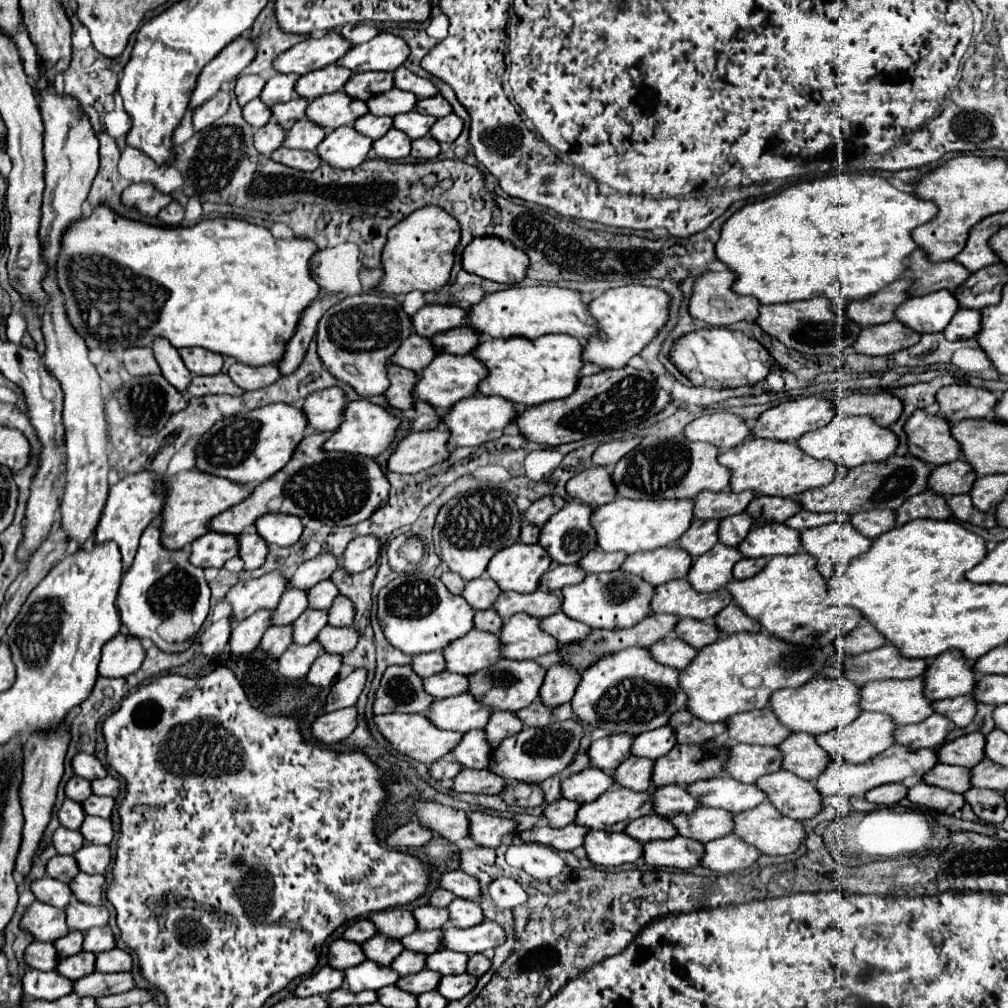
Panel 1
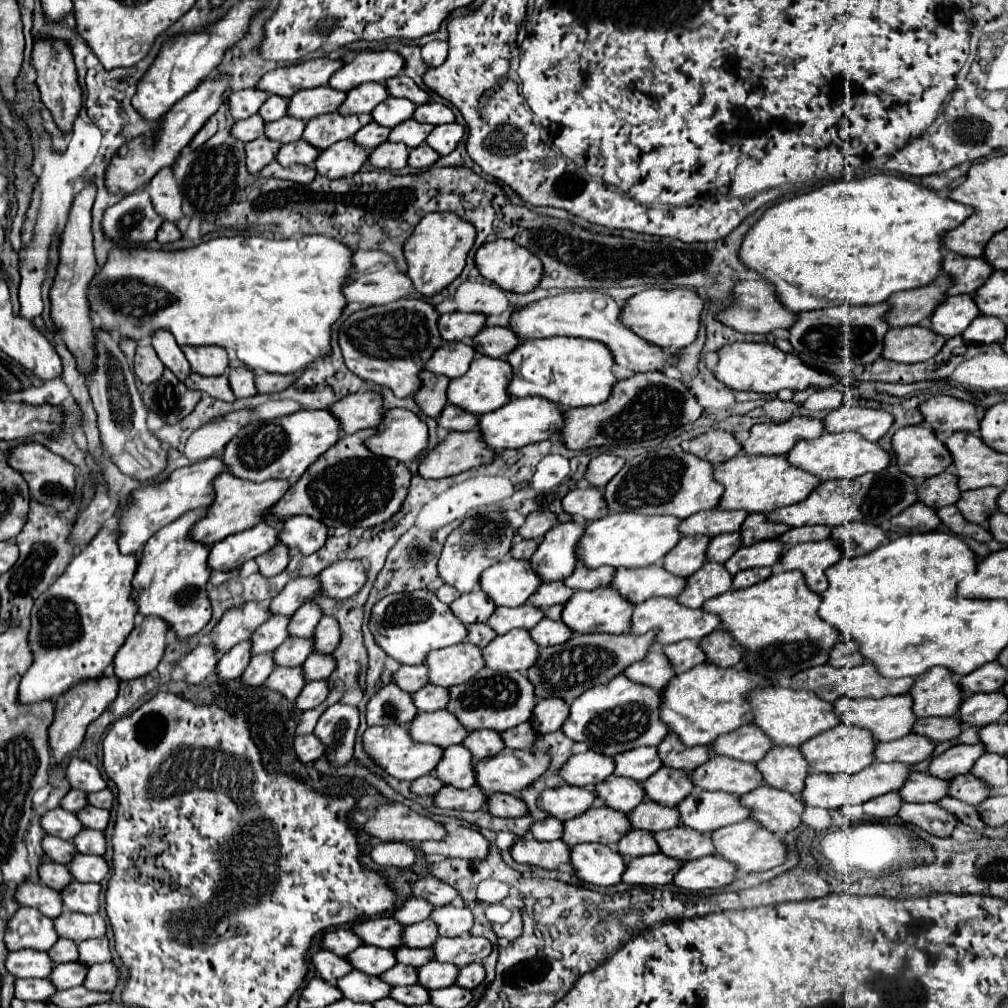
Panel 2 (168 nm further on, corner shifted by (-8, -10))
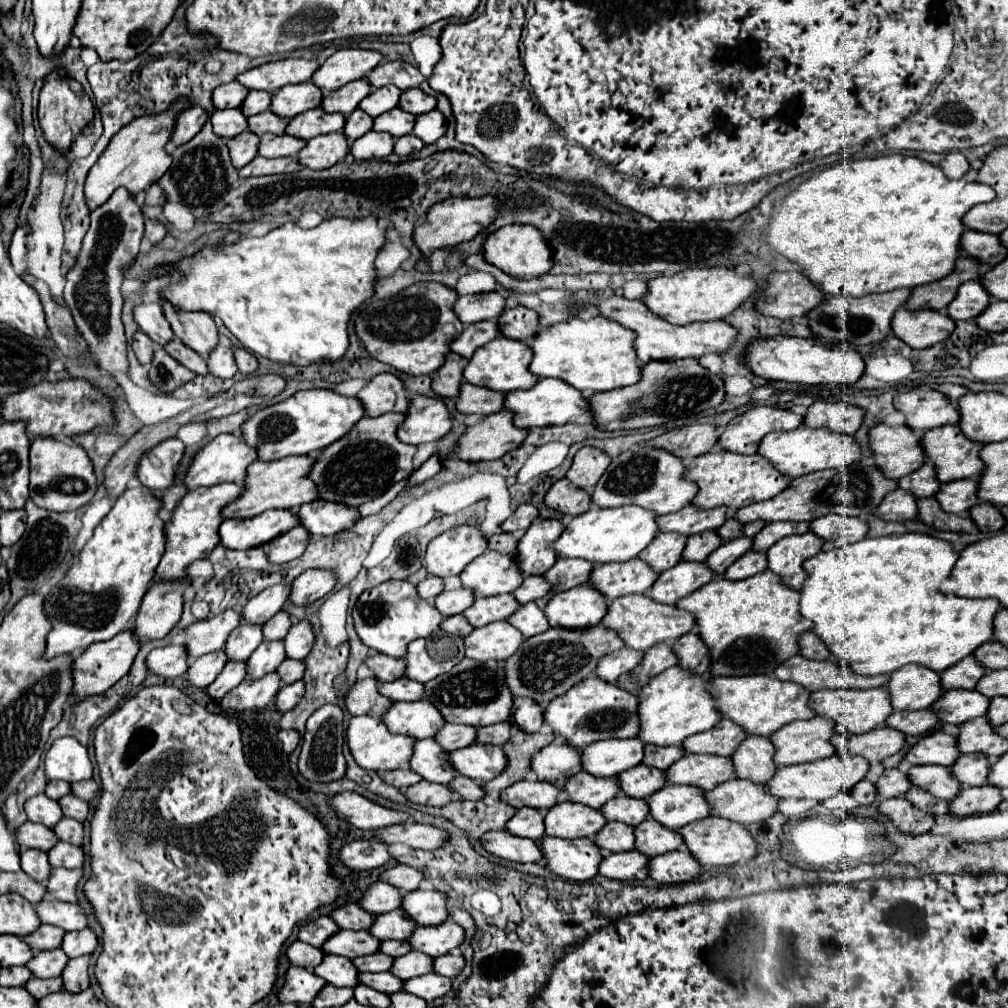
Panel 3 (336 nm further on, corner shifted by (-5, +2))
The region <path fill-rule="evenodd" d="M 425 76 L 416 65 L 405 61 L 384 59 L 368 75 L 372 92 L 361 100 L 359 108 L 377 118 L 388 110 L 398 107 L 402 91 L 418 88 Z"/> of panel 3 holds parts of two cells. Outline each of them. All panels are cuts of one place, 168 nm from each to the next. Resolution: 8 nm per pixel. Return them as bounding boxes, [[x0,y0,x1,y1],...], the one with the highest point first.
[[368,59,425,91],[359,85,401,118]]

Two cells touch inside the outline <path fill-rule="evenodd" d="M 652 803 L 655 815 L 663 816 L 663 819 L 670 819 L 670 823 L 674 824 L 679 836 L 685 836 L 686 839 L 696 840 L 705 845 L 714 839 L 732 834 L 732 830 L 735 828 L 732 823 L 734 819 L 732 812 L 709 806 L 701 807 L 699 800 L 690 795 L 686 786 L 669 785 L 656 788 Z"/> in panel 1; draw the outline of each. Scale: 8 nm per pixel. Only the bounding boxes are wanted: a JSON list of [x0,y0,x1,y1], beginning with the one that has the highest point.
[[652,785,701,819],[670,806,735,845]]

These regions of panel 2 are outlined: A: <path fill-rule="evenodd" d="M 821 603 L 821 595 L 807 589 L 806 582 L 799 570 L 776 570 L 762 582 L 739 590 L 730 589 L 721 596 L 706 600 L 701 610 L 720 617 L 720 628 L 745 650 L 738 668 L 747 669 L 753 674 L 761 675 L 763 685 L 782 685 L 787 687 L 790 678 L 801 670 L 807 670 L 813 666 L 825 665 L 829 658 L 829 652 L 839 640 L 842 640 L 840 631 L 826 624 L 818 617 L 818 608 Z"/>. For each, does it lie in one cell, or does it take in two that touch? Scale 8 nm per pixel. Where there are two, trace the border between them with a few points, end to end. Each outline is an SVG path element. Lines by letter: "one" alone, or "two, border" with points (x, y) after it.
A: one

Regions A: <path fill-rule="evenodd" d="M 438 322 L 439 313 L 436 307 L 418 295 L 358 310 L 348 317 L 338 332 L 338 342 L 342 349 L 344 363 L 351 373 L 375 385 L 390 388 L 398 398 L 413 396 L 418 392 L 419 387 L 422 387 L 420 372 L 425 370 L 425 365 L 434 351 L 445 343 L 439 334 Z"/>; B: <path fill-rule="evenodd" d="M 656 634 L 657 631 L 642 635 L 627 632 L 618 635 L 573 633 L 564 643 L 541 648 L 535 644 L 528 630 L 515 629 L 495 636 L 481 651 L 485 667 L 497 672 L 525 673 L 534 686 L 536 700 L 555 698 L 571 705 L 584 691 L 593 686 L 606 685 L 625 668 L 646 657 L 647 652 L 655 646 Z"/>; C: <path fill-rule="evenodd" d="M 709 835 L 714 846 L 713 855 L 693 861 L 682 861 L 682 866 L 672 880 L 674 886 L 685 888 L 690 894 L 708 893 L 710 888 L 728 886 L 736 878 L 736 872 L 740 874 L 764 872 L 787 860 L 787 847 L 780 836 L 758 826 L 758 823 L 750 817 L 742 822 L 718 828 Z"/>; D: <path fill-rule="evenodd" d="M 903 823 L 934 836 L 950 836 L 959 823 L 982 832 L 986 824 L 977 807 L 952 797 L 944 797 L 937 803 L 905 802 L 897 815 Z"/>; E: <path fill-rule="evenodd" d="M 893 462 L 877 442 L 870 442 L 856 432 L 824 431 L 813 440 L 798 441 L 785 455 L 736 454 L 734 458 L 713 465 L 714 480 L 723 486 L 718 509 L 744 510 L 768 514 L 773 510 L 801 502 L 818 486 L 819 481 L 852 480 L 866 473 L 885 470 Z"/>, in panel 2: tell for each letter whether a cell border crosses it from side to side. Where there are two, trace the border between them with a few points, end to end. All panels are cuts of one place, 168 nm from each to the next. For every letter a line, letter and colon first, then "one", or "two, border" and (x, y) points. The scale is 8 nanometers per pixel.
A: one
B: two, border (541, 648), (538, 651), (536, 660), (525, 673)
C: two, border (713, 855), (729, 861), (736, 871)
D: two, border (936, 804), (948, 810), (957, 819), (958, 823)
E: two, border (785, 455), (784, 457), (792, 465), (799, 469), (804, 469), (819, 480)

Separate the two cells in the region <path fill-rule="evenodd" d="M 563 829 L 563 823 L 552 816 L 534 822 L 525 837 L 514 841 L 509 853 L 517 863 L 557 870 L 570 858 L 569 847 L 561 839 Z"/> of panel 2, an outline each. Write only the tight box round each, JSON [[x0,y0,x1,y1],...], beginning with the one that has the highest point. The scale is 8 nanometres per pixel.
[[526,816,563,842],[509,836,570,871]]

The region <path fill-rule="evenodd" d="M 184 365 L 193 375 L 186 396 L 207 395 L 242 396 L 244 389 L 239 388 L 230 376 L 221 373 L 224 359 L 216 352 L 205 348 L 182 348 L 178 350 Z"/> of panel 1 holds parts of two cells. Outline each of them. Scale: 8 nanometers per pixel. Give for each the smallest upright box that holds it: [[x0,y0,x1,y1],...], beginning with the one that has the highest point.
[[178,348,224,376],[186,373,244,397]]

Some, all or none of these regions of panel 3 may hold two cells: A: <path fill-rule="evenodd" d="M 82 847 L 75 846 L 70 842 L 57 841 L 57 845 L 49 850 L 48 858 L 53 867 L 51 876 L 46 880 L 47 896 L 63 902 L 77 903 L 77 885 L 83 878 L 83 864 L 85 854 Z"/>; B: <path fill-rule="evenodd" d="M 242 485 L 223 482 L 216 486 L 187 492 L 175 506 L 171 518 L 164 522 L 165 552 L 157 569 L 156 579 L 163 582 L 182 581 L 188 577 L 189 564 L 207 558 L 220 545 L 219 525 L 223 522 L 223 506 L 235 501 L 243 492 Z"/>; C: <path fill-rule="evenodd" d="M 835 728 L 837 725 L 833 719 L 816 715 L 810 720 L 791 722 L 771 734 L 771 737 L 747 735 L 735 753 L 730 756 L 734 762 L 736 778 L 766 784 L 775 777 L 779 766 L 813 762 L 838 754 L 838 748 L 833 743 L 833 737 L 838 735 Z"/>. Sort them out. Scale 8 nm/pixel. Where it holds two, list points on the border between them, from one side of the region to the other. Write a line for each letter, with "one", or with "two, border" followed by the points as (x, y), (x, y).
A: two, border (53, 867), (79, 867), (82, 869)
B: one
C: two, border (770, 737), (769, 739), (775, 750), (774, 761), (777, 767)

